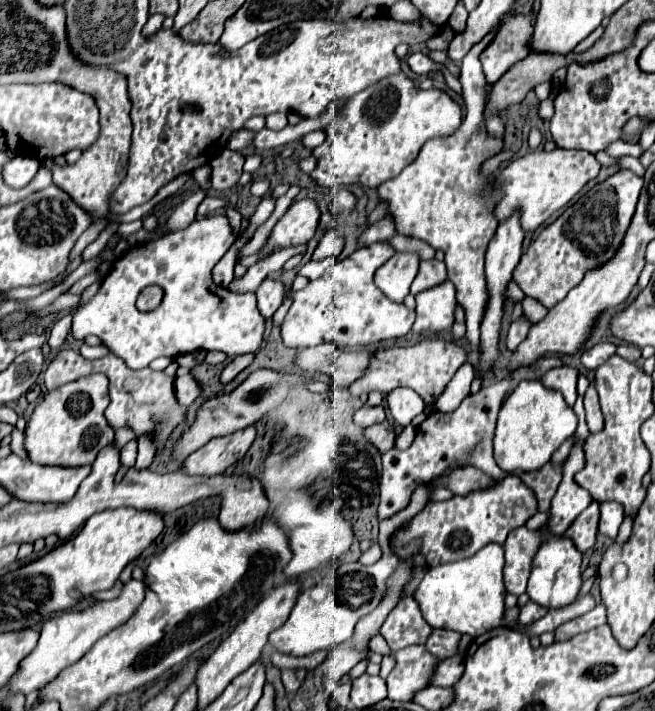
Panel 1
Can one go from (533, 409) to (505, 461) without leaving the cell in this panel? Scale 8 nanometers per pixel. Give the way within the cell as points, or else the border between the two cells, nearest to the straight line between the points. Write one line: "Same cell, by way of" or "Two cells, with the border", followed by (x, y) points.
Same cell, by way of (511, 454)

